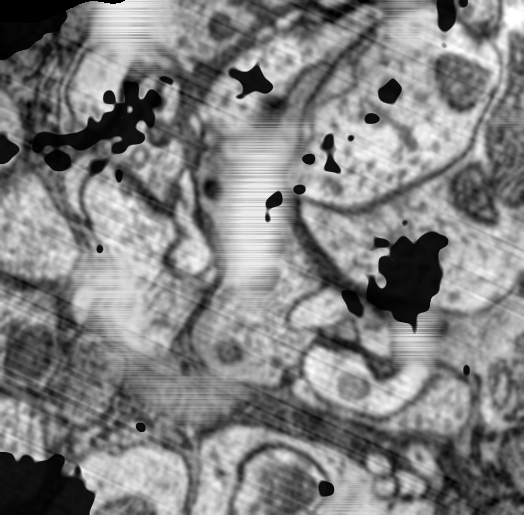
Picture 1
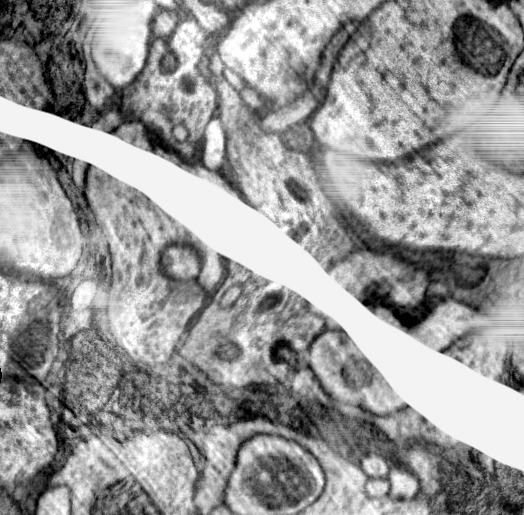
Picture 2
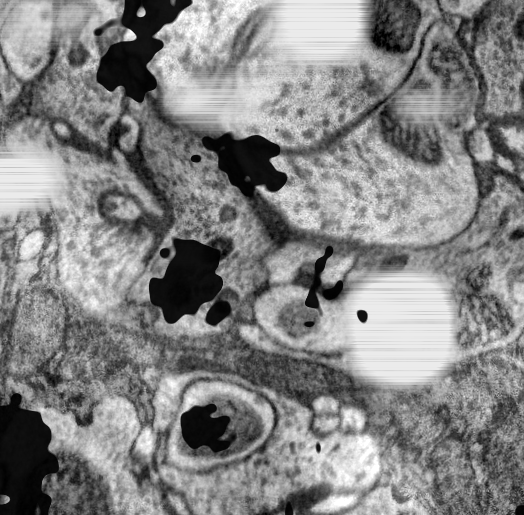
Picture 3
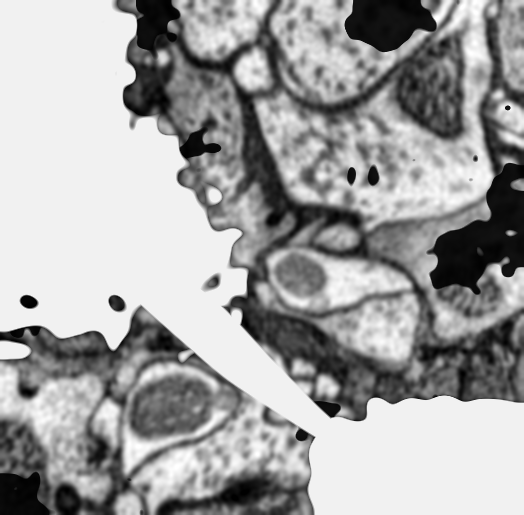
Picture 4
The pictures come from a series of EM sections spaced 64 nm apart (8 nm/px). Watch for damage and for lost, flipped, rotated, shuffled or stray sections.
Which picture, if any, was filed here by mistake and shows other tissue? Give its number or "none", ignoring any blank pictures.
none

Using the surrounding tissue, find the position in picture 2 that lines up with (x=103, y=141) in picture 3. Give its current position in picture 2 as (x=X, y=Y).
(x=191, y=151)

